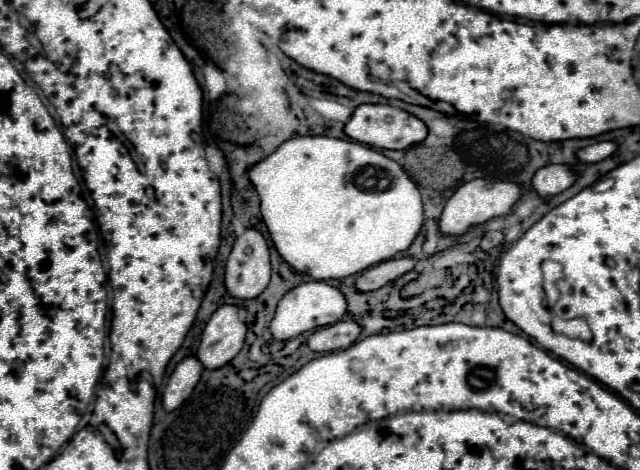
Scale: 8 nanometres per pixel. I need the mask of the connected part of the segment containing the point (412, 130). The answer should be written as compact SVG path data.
M363 104L357 106L351 118L345 124L345 134L361 144L373 146L373 148L387 148L387 150L405 150L413 144L419 144L427 136L427 126L415 118L413 114L407 114L405 110L387 106L387 104Z

